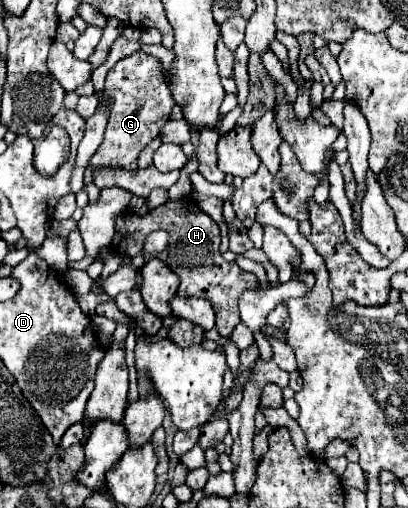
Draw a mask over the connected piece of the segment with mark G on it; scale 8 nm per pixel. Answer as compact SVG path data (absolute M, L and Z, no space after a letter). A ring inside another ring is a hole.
M142 51L120 59L106 77L104 91L108 95L114 95L114 105L110 111L108 127L104 133L104 141L90 159L90 165L84 175L84 187L94 183L94 171L112 167L112 169L124 169L124 171L136 171L138 169L138 153L156 137L160 137L160 131L164 123L170 119L170 111L176 105L166 79L162 77L162 65L156 57L146 55Z

